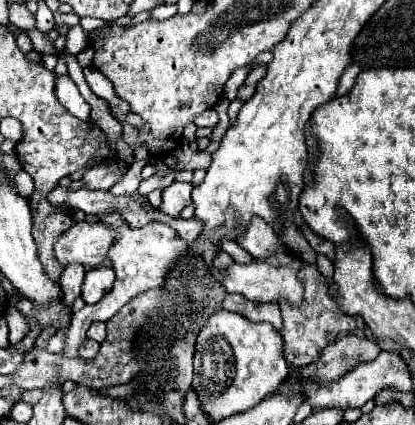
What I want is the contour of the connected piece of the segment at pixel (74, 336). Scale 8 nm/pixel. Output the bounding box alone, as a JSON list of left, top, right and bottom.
[62,214,202,358]

